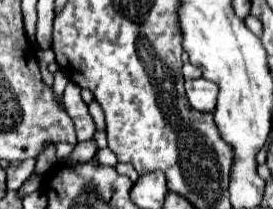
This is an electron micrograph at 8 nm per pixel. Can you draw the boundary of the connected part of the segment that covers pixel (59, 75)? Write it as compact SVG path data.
M58 70L54 74L54 83L52 87L55 92L55 95L57 96L57 98L59 98L59 102L61 102L62 104L63 104L62 96L68 82L69 82L69 78L67 78L67 75L63 74L61 70Z

